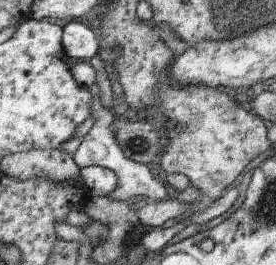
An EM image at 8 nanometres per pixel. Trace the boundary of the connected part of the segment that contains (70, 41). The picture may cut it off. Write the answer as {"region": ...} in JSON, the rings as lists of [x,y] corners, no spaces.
{"region":[[[68,20],[61,27],[61,44],[67,58],[87,60],[97,53],[99,41],[84,21]]]}

